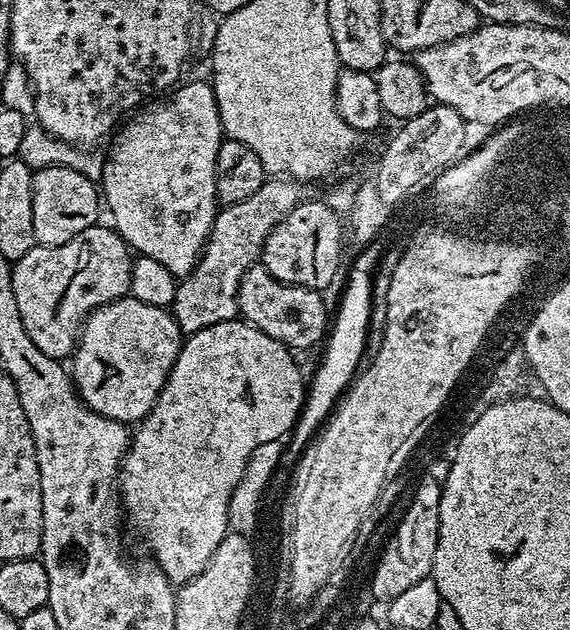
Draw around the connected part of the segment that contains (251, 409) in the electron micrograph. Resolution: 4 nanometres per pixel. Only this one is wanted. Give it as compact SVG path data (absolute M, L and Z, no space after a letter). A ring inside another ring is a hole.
M233 320L222 324L210 324L210 328L202 328L197 334L189 334L183 339L180 354L176 357L174 368L154 404L152 412L145 416L143 422L135 427L130 438L128 451L124 454L124 461L120 464L118 479L118 498L122 503L122 510L128 513L132 526L138 533L144 534L148 546L152 549L151 557L168 581L173 584L183 584L198 577L202 568L214 556L214 548L222 544L228 533L228 505L232 499L232 492L238 488L242 476L246 472L249 456L258 448L258 444L266 444L269 440L281 440L295 426L300 411L306 401L306 378L300 375L300 366L296 363L297 355L283 346L278 340L266 336L257 326L252 326L243 320Z

